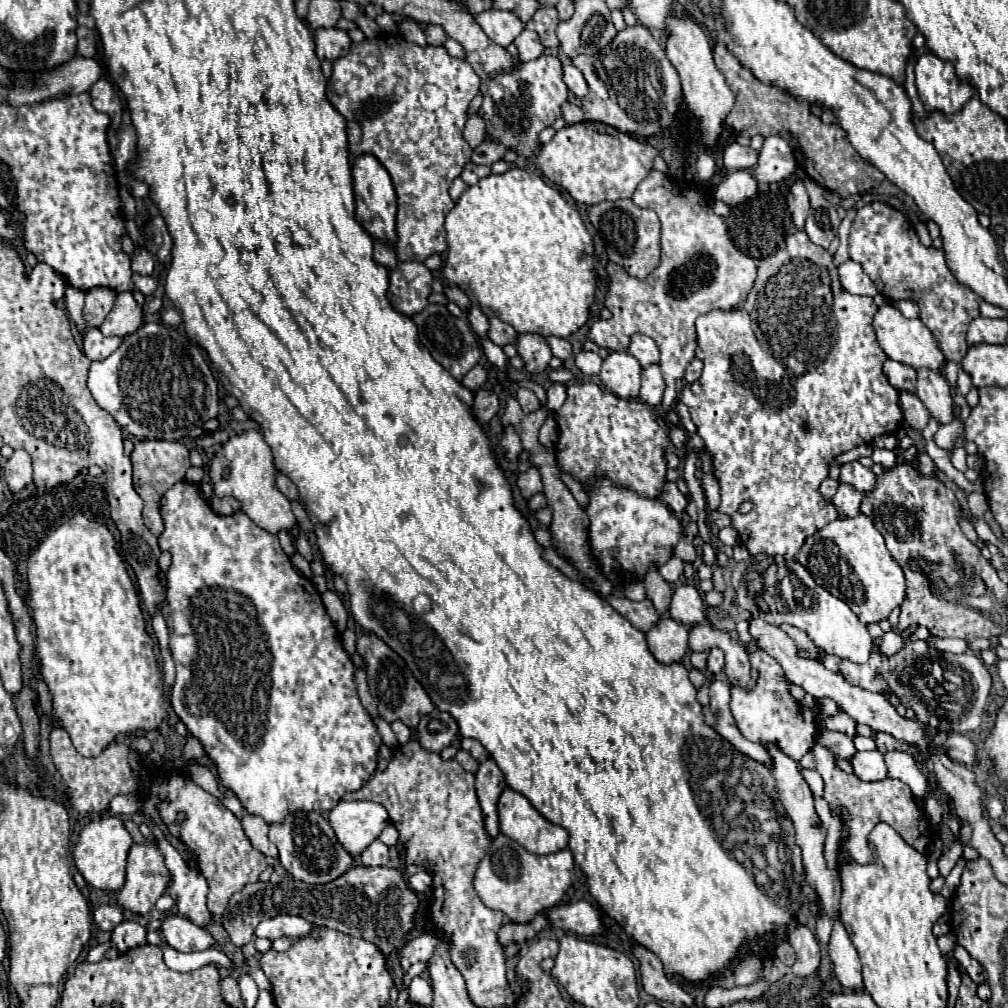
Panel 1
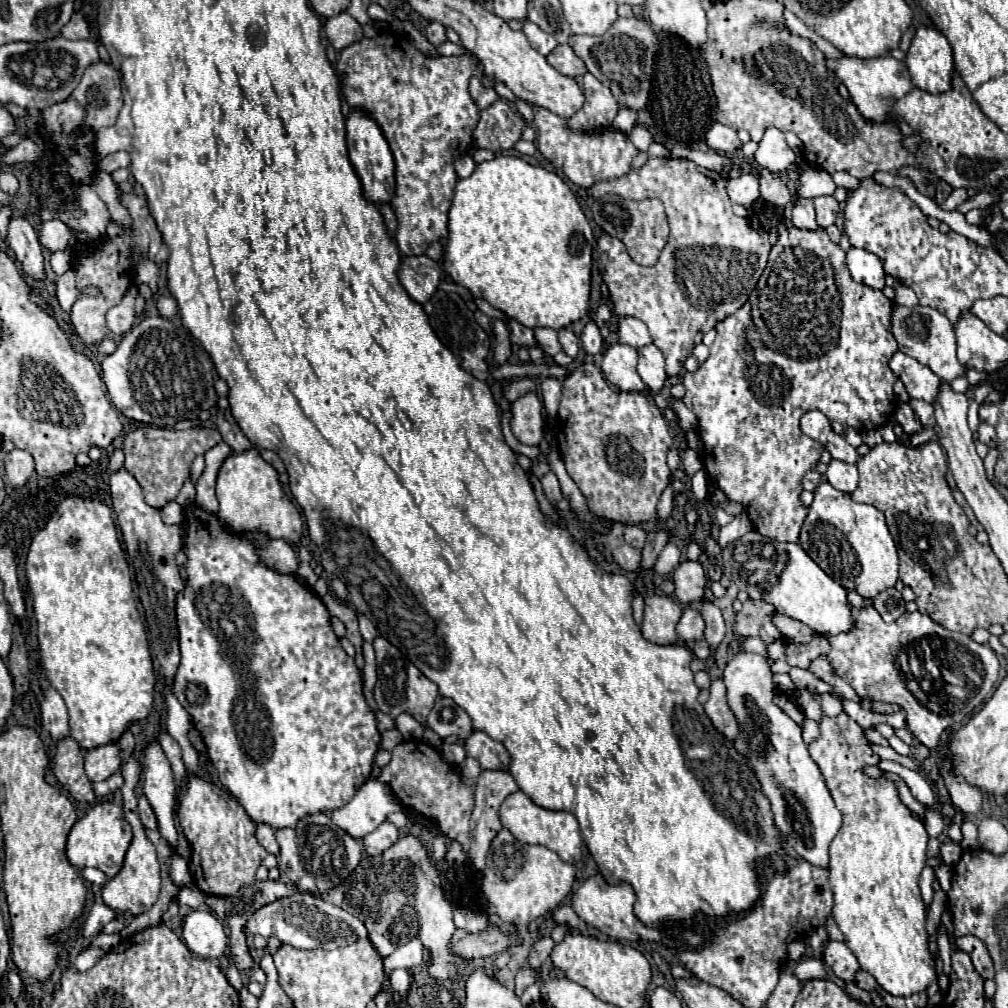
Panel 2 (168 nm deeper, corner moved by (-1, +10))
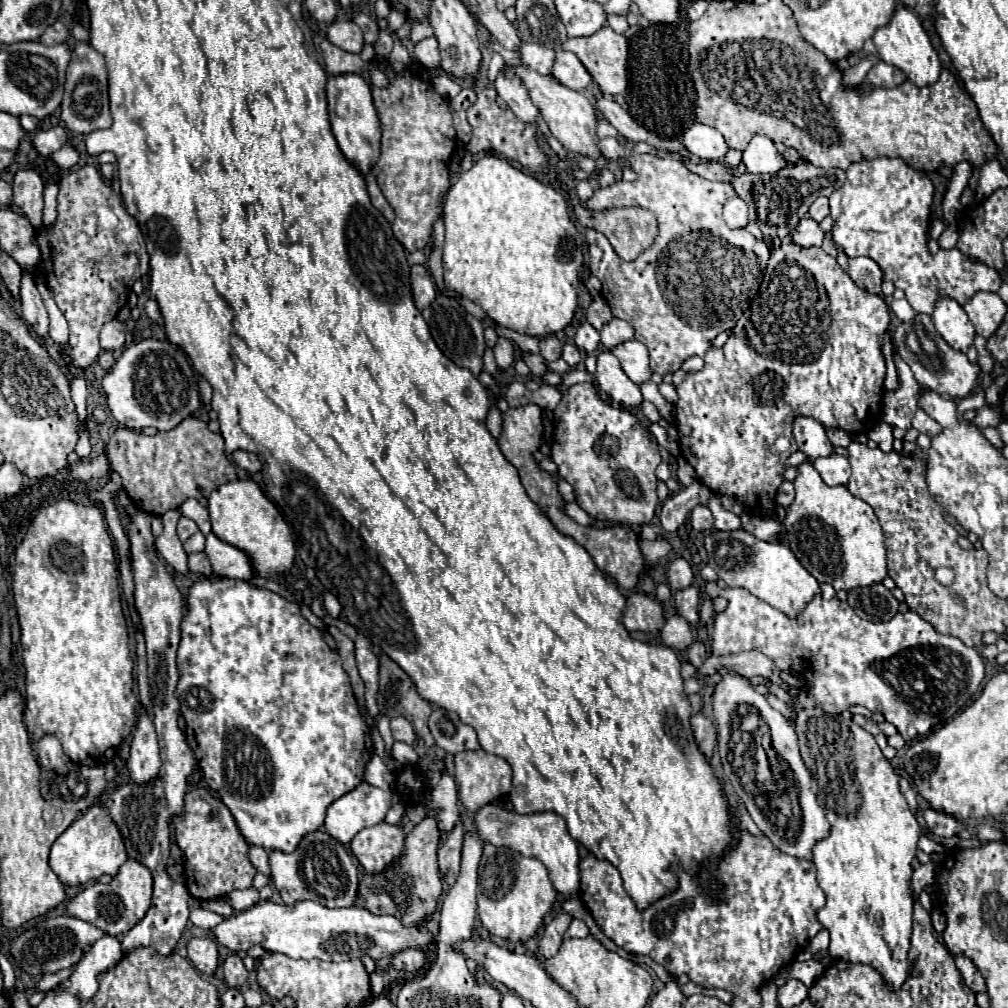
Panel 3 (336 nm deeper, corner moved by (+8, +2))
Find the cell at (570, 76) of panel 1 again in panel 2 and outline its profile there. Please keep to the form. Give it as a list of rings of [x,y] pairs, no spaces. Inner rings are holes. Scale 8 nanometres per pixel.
[[[584,72],[582,88],[584,88],[586,102],[582,110],[570,118],[570,128],[598,130],[598,126],[610,126],[618,112],[618,104],[614,102],[610,90],[602,86],[602,82],[598,82],[590,72]]]

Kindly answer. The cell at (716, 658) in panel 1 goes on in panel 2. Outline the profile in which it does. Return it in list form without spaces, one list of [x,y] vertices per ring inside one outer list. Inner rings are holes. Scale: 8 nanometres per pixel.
[[[708,600],[700,602],[702,608],[702,618],[706,620],[706,632],[704,632],[704,638],[706,642],[710,644],[712,650],[718,648],[718,644],[724,640],[724,618],[722,618],[722,612]]]

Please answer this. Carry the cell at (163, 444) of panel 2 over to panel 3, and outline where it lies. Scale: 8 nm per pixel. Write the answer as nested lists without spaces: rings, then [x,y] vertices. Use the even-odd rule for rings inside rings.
[[[189,416],[173,430],[145,436],[129,428],[117,428],[109,438],[109,458],[113,470],[121,476],[123,488],[131,502],[143,512],[161,516],[179,508],[187,498],[207,498],[213,488],[233,482],[235,466],[225,456],[221,434],[213,434],[207,422]]]

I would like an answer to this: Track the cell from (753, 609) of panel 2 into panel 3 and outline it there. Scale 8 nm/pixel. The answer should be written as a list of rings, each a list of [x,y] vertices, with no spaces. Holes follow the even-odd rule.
[[[725,588],[723,598],[727,598],[729,604],[713,620],[711,652],[715,656],[757,650],[773,660],[779,670],[791,670],[801,676],[813,698],[817,694],[815,704],[825,712],[841,714],[847,710],[847,704],[861,704],[871,712],[881,712],[887,722],[897,726],[907,742],[915,742],[915,738],[933,732],[937,724],[941,724],[941,718],[953,718],[963,708],[963,702],[973,698],[985,676],[983,658],[975,648],[965,646],[959,638],[939,634],[915,612],[899,612],[889,622],[869,622],[859,618],[847,602],[839,598],[825,600],[817,594],[803,612],[789,618],[781,610],[771,608],[767,602],[749,594],[745,588]],[[893,674],[897,682],[893,680]],[[919,682],[923,682],[921,690],[915,688]]]

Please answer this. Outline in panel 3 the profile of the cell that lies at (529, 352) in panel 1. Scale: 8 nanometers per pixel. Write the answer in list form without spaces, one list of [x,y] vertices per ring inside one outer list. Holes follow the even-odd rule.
[[[547,336],[539,342],[541,346],[541,356],[545,358],[545,362],[553,362],[557,358],[561,358],[561,350],[563,350],[563,342],[557,336]]]

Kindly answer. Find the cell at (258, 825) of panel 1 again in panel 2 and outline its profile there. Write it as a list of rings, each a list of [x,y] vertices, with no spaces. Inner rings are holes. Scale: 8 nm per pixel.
[[[258,822],[258,824],[256,824],[256,838],[258,838],[258,842],[260,842],[270,854],[278,856],[278,850],[280,850],[280,848],[278,848],[278,842],[276,842],[276,838],[274,838],[274,828],[272,828],[272,826]]]

